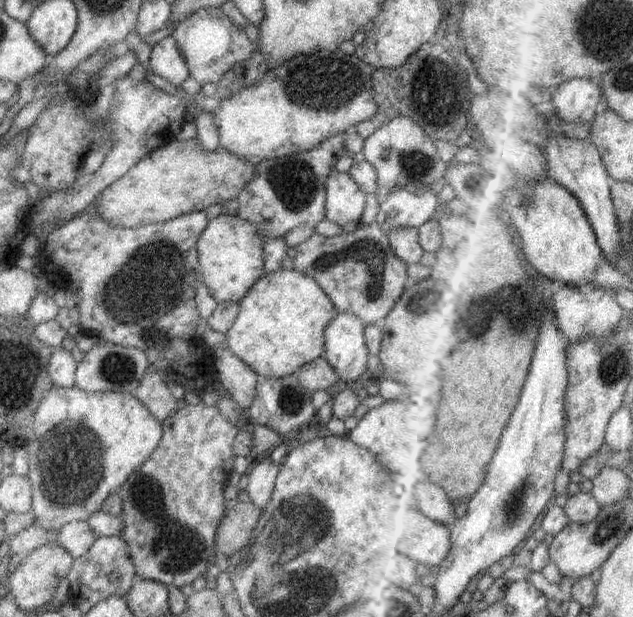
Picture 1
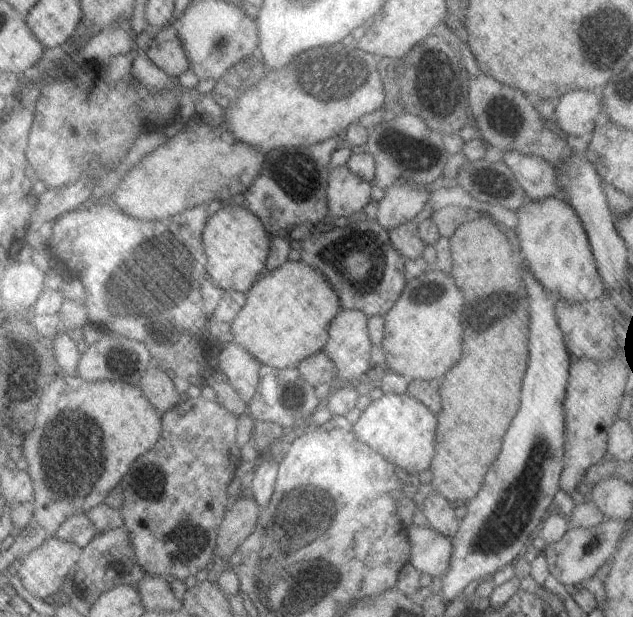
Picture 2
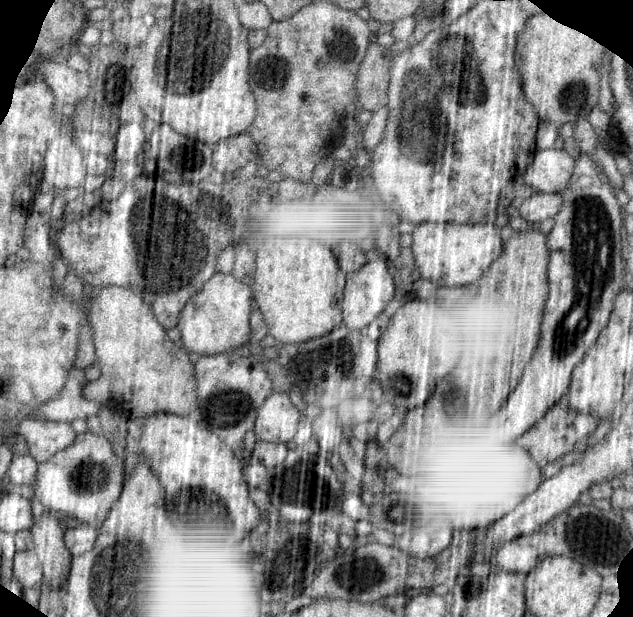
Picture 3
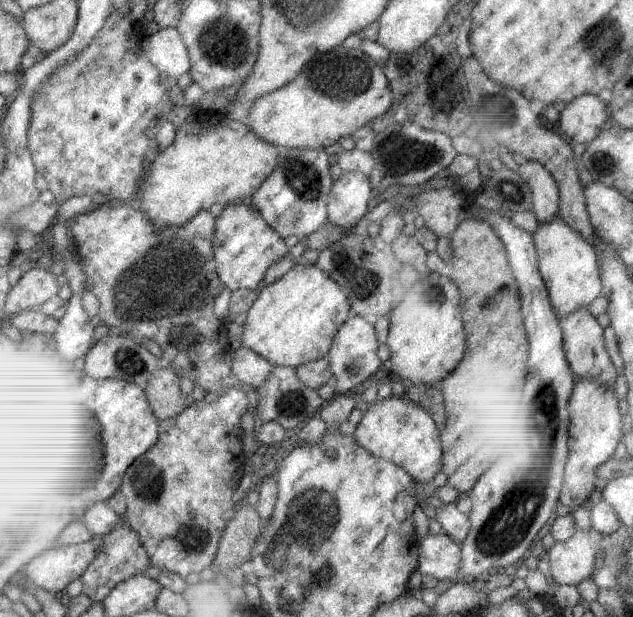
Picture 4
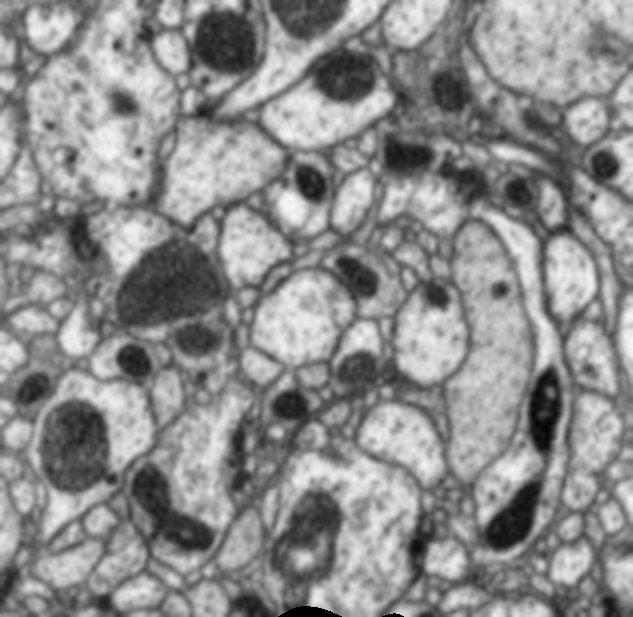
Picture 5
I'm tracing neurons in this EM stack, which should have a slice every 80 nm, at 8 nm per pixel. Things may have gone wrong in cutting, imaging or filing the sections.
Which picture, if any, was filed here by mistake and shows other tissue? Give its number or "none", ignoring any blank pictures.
none

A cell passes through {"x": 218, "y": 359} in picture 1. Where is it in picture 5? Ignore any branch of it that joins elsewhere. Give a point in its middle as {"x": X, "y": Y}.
{"x": 257, "y": 366}

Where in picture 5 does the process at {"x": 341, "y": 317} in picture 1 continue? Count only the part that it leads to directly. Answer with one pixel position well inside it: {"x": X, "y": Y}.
{"x": 360, "y": 360}

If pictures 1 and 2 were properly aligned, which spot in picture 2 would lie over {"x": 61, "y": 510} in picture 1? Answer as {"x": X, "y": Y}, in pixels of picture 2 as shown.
{"x": 63, "y": 501}

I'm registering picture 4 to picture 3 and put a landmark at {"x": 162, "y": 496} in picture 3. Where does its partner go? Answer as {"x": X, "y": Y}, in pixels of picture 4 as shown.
{"x": 294, "y": 67}

